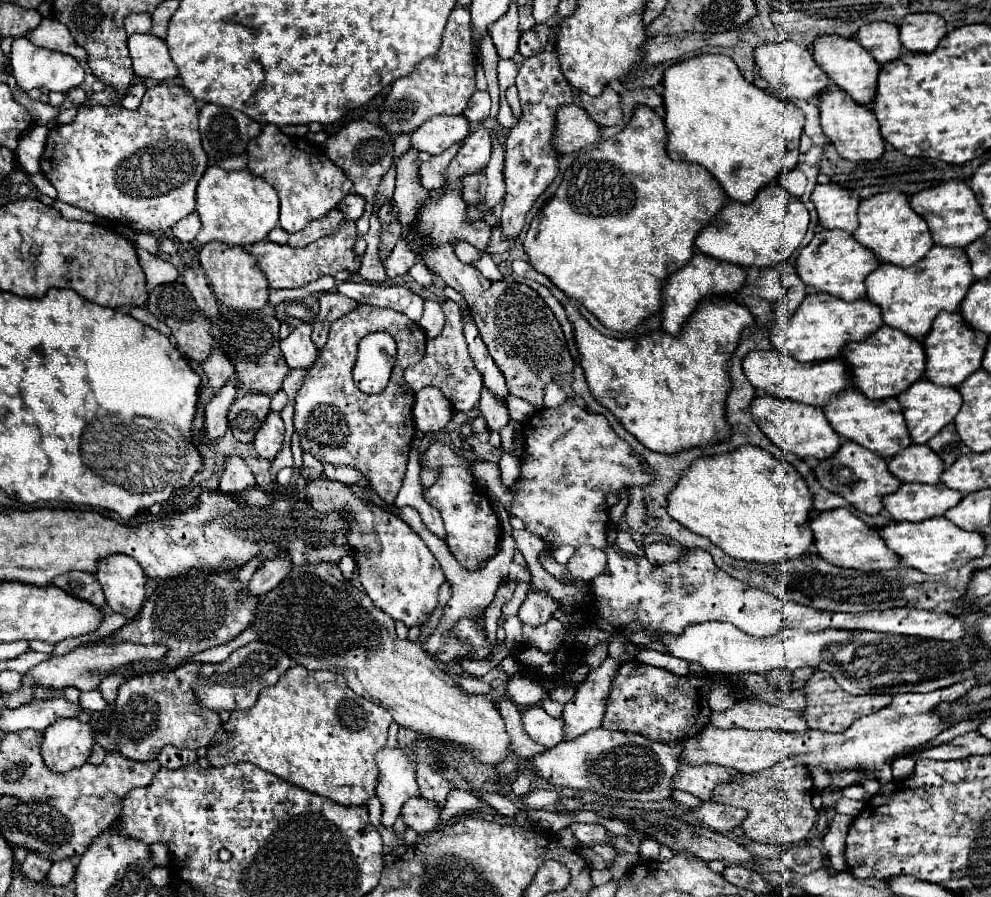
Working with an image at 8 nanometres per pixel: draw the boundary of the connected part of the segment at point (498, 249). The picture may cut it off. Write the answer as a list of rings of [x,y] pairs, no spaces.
[[[493,227],[491,229],[491,239],[489,239],[489,245],[487,245],[487,253],[489,255],[501,255],[505,251],[511,249],[511,243],[509,241],[503,241],[501,239],[501,233],[499,233],[499,227]]]

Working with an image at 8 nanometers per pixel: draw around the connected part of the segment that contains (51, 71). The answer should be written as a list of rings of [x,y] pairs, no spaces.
[[[19,37],[13,39],[13,49],[11,49],[11,67],[13,67],[13,75],[17,79],[17,85],[23,91],[31,91],[31,89],[47,89],[47,91],[61,91],[67,93],[69,89],[75,89],[83,83],[85,73],[79,61],[75,61],[71,55],[59,53],[59,51],[51,51],[51,49],[43,49],[33,45],[27,37]]]

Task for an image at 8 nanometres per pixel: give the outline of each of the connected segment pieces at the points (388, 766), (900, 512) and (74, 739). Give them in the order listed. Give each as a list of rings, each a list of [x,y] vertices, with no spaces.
[[[381,749],[377,753],[377,765],[381,773],[377,785],[377,797],[383,805],[381,825],[393,827],[401,805],[417,795],[415,765],[399,749]]]
[[[901,483],[897,491],[883,497],[883,505],[895,521],[919,523],[943,515],[947,509],[955,507],[959,499],[961,493],[945,487],[943,483],[939,485]]]
[[[59,719],[53,725],[49,725],[43,735],[45,737],[41,743],[41,757],[51,771],[71,771],[75,767],[81,767],[83,763],[87,763],[95,745],[91,725],[81,723],[79,719]]]

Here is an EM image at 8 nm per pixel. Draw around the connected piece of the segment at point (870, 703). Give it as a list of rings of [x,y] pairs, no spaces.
[[[815,671],[815,675],[809,679],[803,691],[807,695],[807,709],[803,711],[807,725],[811,729],[825,733],[843,733],[845,729],[849,729],[849,725],[853,725],[855,719],[875,713],[891,703],[891,695],[861,695],[861,697],[849,695],[835,683],[835,679],[829,673],[823,671]]]

